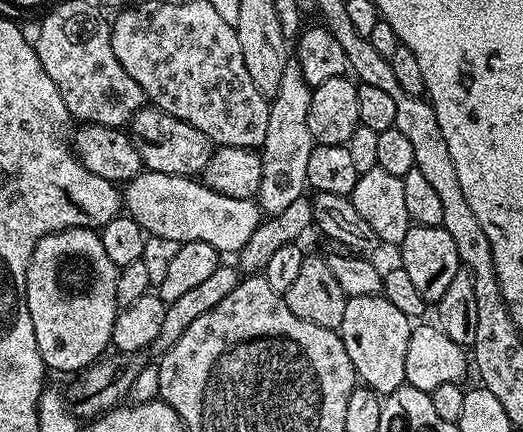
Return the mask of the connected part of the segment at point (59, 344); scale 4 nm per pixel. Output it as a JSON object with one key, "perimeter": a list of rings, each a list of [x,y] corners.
{"perimeter":[[[64,228],[61,232],[50,233],[49,236],[36,243],[34,254],[30,258],[30,266],[26,270],[26,306],[30,306],[30,319],[34,322],[34,338],[38,341],[38,354],[42,354],[45,369],[52,371],[53,368],[56,372],[79,374],[96,363],[109,351],[112,343],[112,331],[114,330],[114,318],[118,311],[116,303],[117,271],[118,269],[114,266],[114,262],[110,262],[110,257],[106,255],[106,249],[102,247],[99,231],[91,228]]]}

